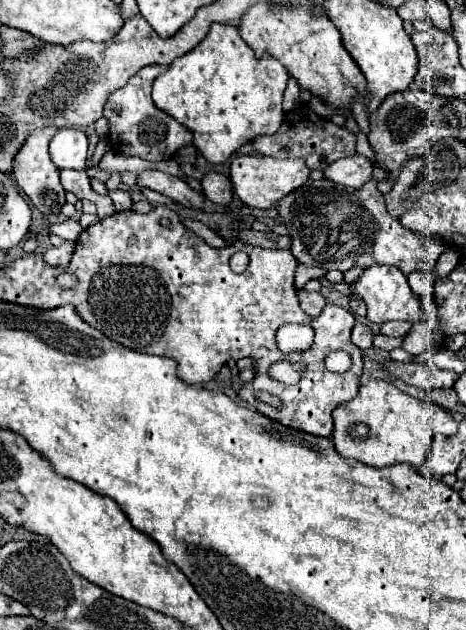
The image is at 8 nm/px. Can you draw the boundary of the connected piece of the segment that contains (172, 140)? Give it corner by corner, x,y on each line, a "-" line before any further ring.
146,65
134,77
130,77
130,81
122,89
110,95
108,103
104,105
104,117
108,117
110,121
108,139
114,153
138,155
146,161
168,161
180,147
192,145
192,133
184,129
184,125
178,125
174,117
160,111
150,99
152,83
164,71
164,65

